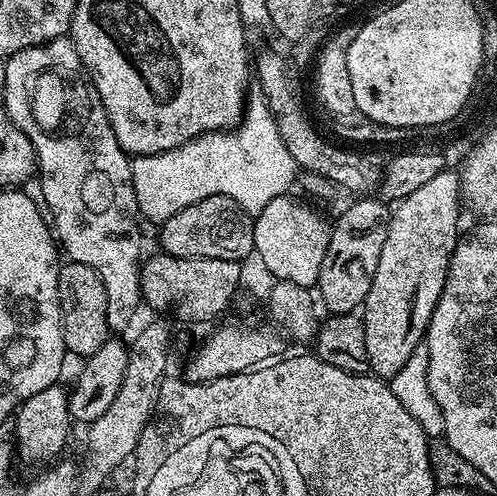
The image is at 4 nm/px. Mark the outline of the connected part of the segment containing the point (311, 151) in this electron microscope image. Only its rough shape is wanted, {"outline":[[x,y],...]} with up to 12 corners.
{"outline":[[276,54],[253,62],[257,89],[299,170],[354,195],[384,172],[366,153],[345,153],[314,130],[288,91]]}

